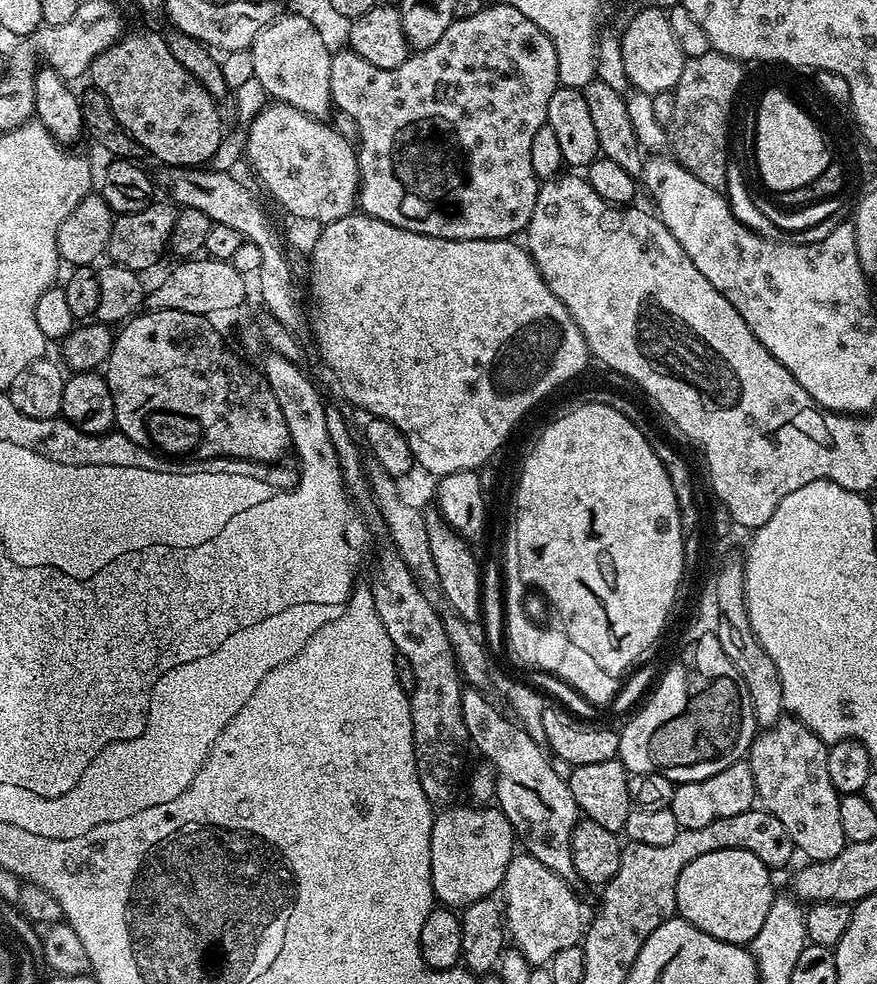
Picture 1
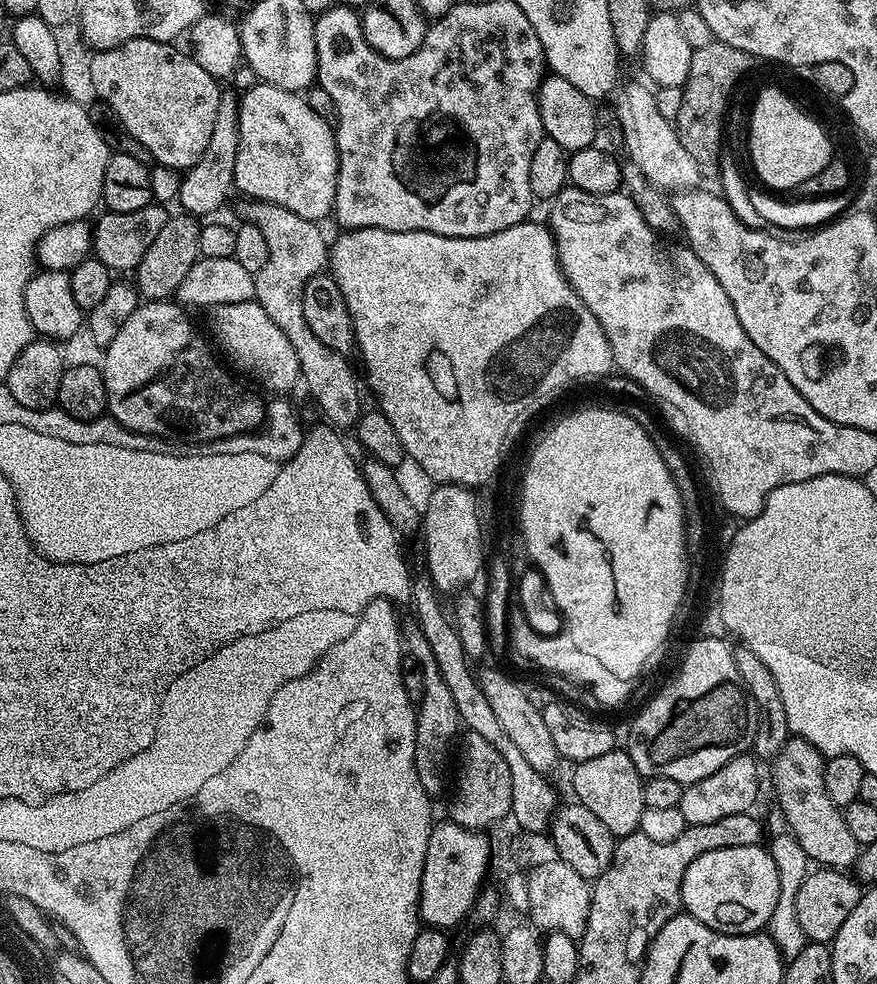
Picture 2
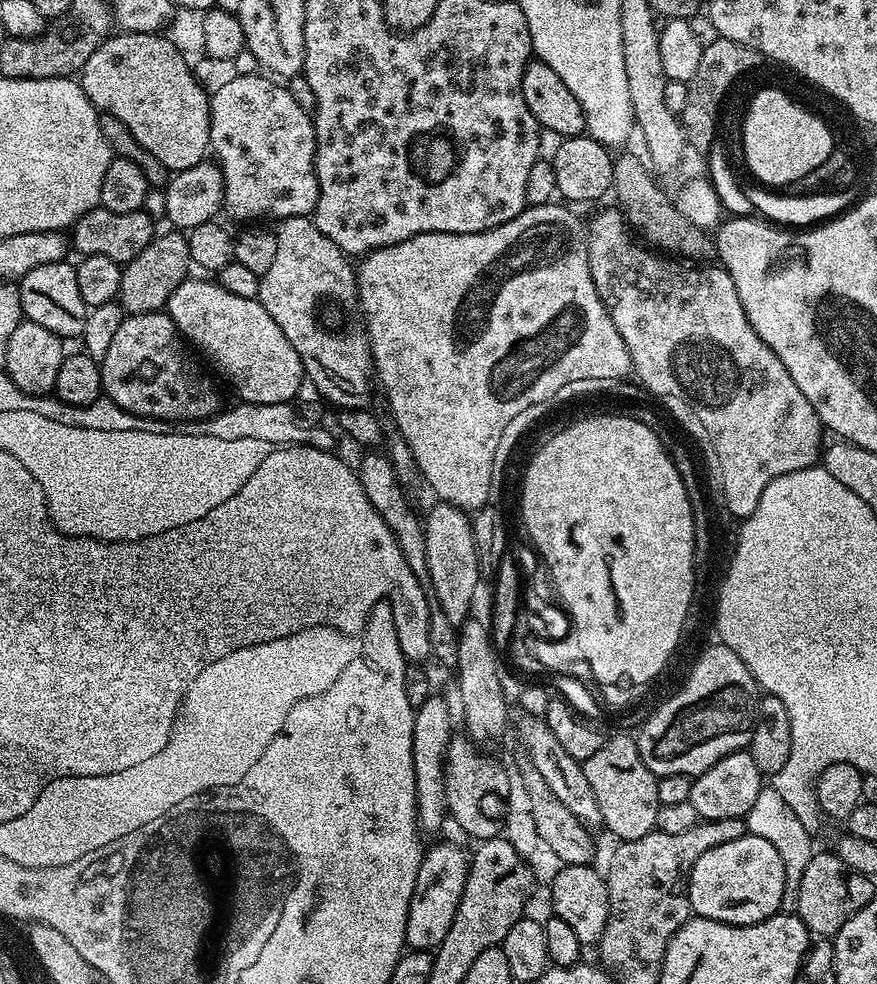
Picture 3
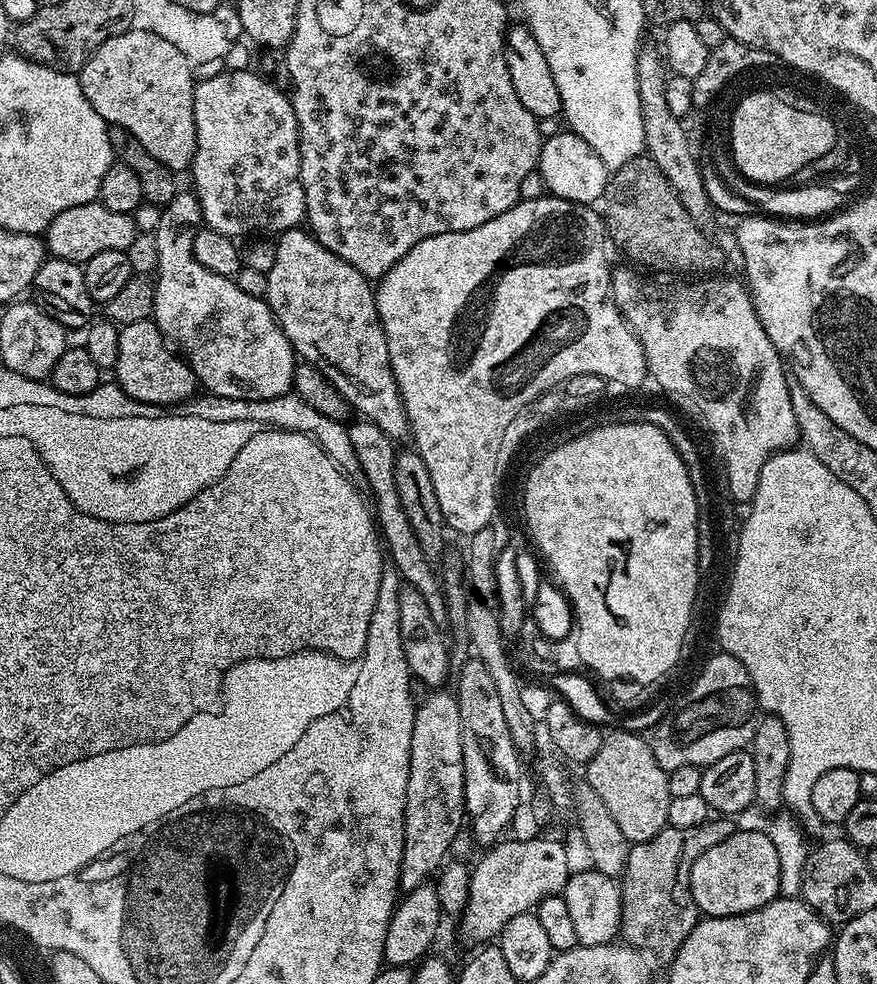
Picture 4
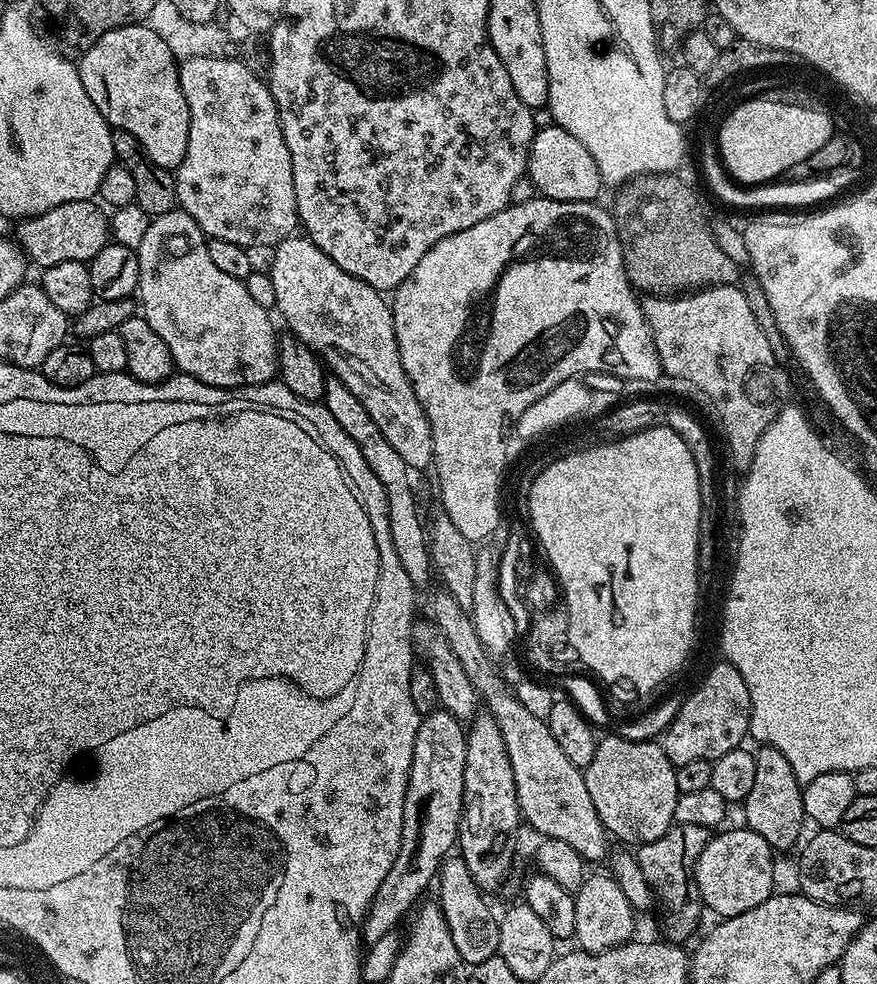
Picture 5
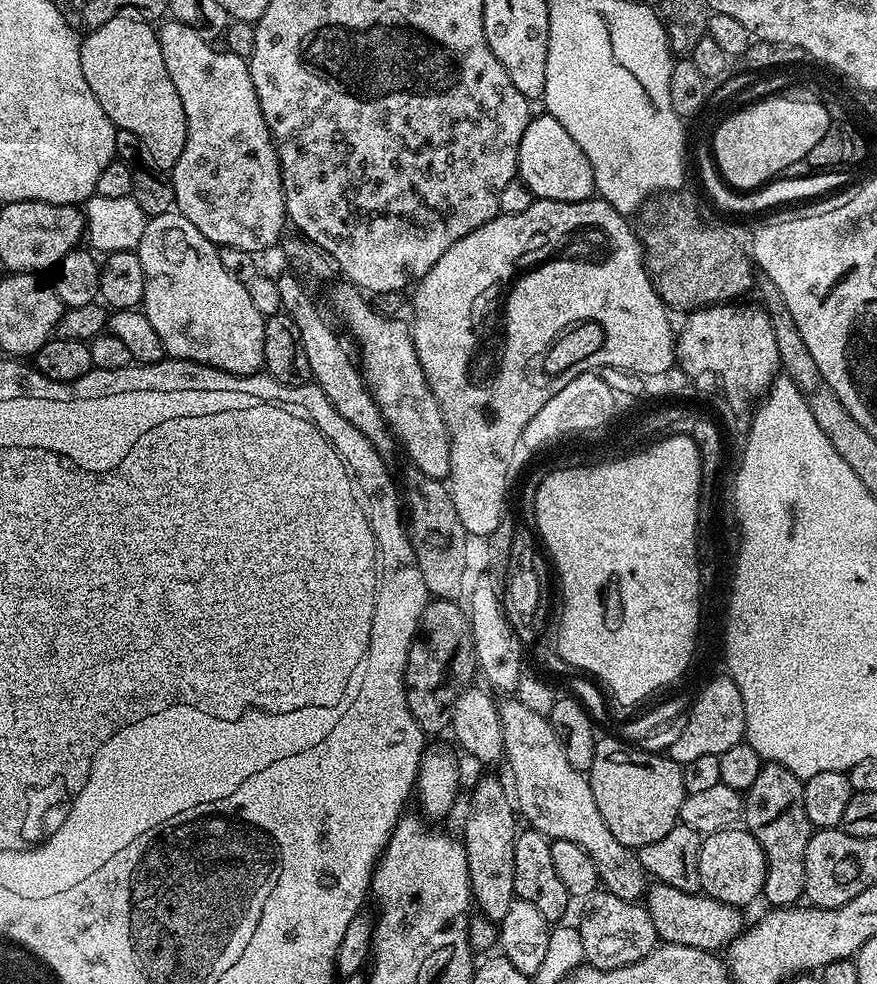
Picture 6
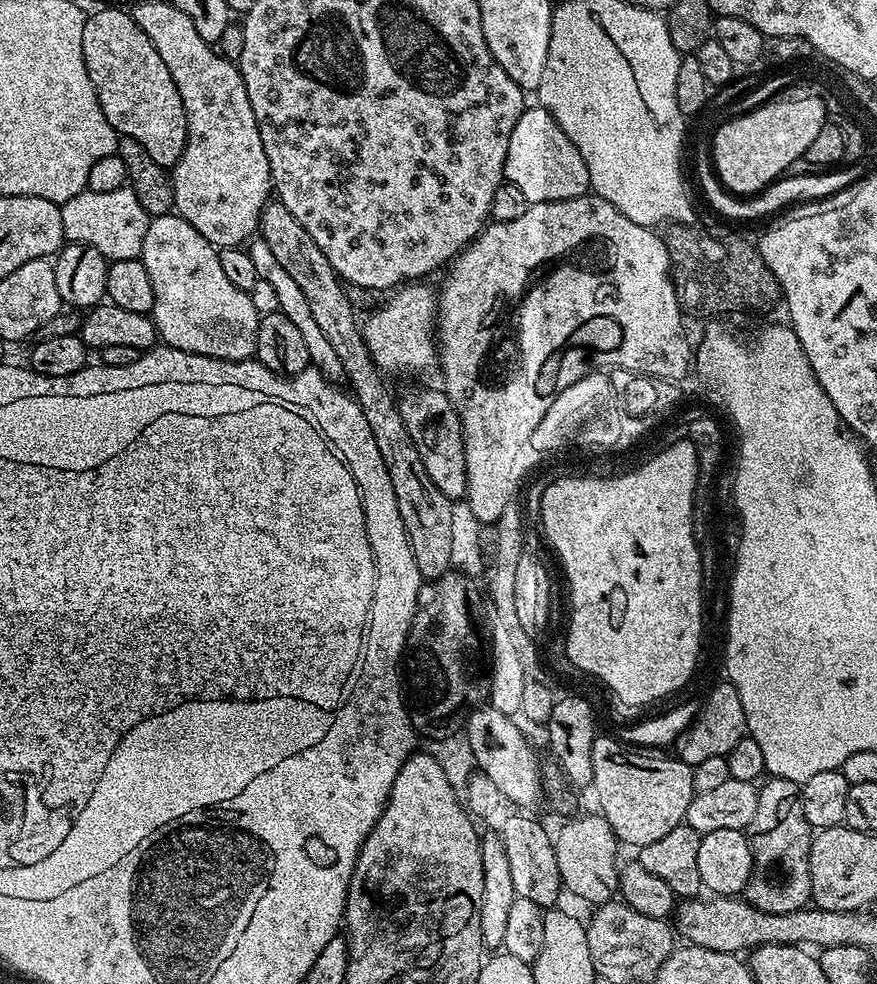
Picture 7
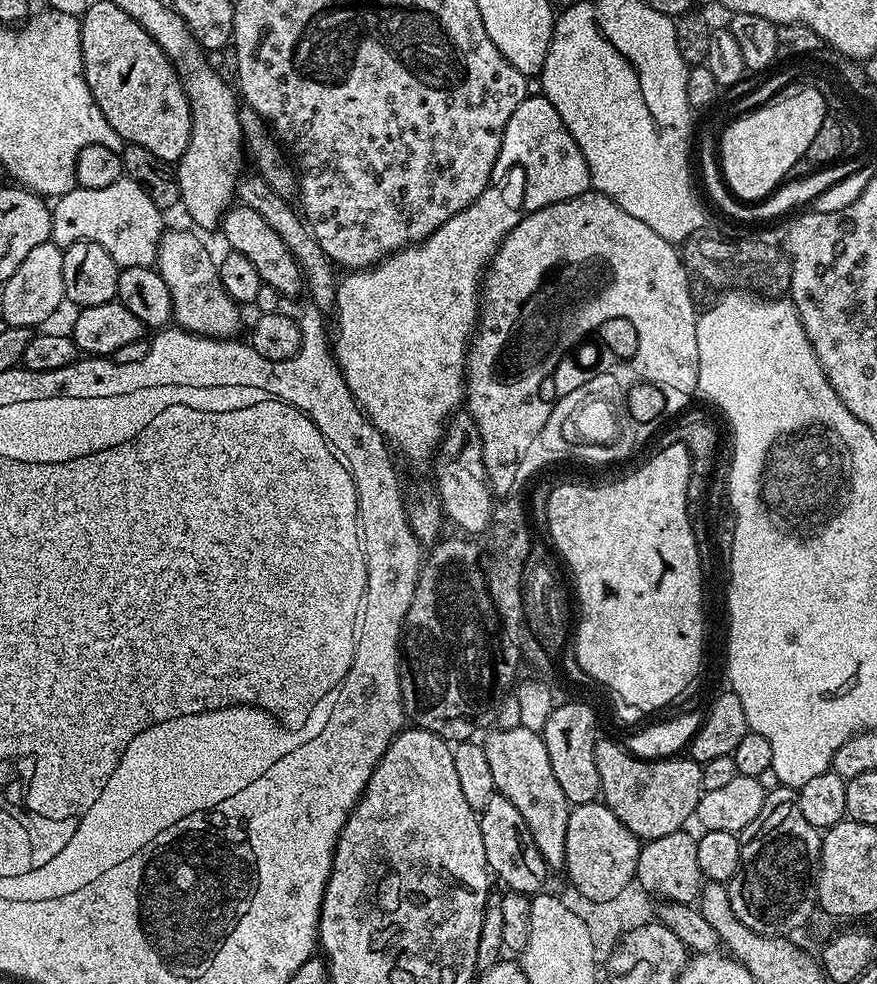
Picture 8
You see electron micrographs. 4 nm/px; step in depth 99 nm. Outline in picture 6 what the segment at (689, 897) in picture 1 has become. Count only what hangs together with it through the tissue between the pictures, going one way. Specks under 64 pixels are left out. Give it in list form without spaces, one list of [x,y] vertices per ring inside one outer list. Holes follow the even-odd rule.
[[[743,826],[707,833],[700,842],[698,874],[703,895],[743,909],[761,899],[766,882],[766,858],[754,834]]]

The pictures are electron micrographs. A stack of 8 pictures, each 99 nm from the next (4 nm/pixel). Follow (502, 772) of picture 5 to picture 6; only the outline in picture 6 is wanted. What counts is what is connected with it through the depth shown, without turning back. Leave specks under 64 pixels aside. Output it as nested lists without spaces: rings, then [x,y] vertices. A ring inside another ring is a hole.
[[[484,776],[472,792],[472,813],[462,839],[470,874],[472,898],[482,916],[493,922],[506,918],[510,906],[518,899],[514,886],[514,846],[518,835],[518,812],[504,788],[492,776]]]

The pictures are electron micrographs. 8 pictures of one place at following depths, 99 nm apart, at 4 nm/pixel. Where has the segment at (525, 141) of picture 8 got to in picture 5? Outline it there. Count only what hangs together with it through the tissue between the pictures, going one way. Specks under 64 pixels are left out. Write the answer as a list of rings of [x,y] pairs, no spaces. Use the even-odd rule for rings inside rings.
[[[559,126],[541,127],[528,151],[528,171],[526,175],[534,182],[537,193],[549,200],[586,200],[597,199],[602,181],[590,150],[574,138],[567,130]]]

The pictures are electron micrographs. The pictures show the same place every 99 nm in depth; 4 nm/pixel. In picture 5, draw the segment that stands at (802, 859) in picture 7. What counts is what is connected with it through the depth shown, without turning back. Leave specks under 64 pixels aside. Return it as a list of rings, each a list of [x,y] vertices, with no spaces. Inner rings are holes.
[[[760,746],[755,749],[754,755],[754,786],[742,801],[743,823],[752,828],[754,834],[762,834],[762,838],[766,838],[768,845],[777,853],[784,852],[787,848],[795,849],[805,835],[802,786],[790,762],[786,762],[786,758],[778,750]]]

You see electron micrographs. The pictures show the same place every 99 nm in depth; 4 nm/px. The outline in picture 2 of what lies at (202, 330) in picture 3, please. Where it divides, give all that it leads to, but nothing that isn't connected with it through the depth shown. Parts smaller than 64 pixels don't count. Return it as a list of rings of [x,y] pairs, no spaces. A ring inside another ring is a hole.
[[[255,299],[242,302],[240,305],[218,305],[211,309],[212,332],[216,335],[215,343],[245,372],[253,376],[260,384],[265,384],[272,394],[288,394],[300,380],[300,363],[290,338],[270,322],[270,314],[262,310]]]

